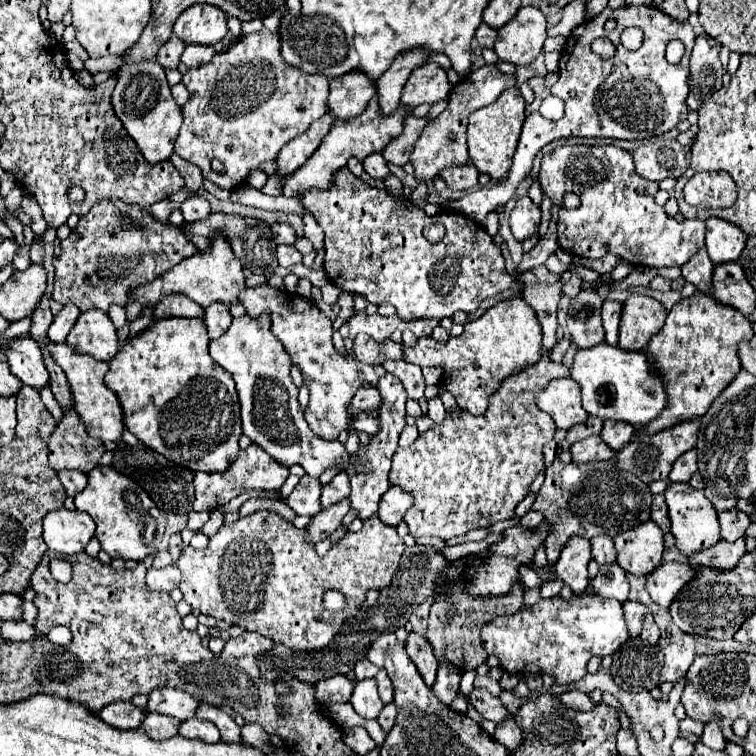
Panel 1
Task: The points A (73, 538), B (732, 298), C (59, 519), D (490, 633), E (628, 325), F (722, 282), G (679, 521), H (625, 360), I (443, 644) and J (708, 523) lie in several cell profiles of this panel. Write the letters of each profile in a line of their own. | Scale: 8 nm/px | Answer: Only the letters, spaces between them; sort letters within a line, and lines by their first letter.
A C
B F
D
E
G J
H
I

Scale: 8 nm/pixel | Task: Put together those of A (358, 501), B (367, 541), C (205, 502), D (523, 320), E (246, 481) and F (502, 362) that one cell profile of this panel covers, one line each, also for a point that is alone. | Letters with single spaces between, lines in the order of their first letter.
A
B
C E
D F

